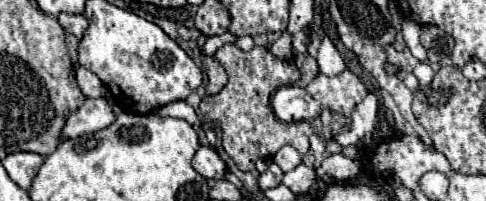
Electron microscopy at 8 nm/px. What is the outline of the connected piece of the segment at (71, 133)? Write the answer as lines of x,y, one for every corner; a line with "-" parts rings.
103,97
85,99
85,103
67,117
67,121
61,129
61,137
75,139
85,133
95,133
95,131
109,127
113,121
115,121
115,115

